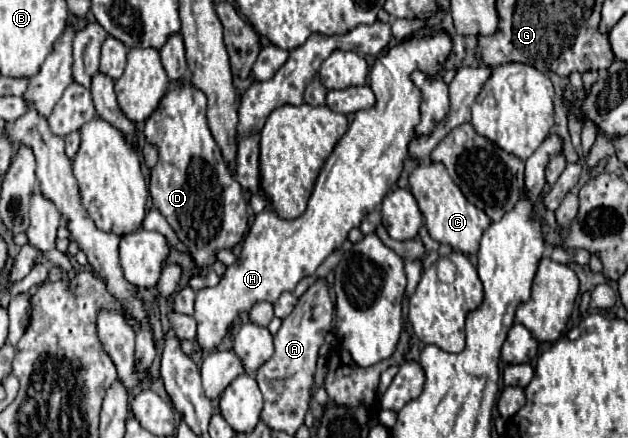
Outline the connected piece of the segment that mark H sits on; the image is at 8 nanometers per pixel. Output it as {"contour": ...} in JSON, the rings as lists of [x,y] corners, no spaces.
{"contour":[[[434,29],[430,35],[414,35],[402,43],[396,43],[394,47],[386,49],[382,55],[376,57],[370,77],[368,77],[370,89],[376,95],[376,103],[370,109],[362,109],[354,115],[354,121],[350,123],[348,131],[336,143],[332,155],[326,159],[304,215],[300,215],[296,219],[282,219],[272,207],[270,209],[266,207],[262,213],[256,215],[254,223],[242,243],[242,253],[240,253],[238,261],[226,269],[220,285],[212,287],[212,289],[204,289],[204,291],[230,291],[230,299],[226,299],[224,295],[216,295],[216,293],[202,293],[202,289],[196,295],[194,319],[198,321],[198,341],[204,349],[218,347],[220,341],[224,339],[230,323],[236,319],[236,315],[242,311],[248,311],[256,301],[274,303],[284,291],[294,291],[296,283],[302,277],[312,275],[318,269],[318,265],[344,243],[350,229],[358,227],[360,221],[370,211],[374,211],[382,205],[382,199],[386,197],[386,193],[390,189],[394,189],[394,185],[398,181],[402,163],[408,155],[408,143],[414,137],[416,125],[420,123],[422,91],[412,83],[412,73],[422,71],[428,77],[438,77],[444,71],[444,63],[450,57],[450,53],[452,53],[450,33],[444,29]]]}

